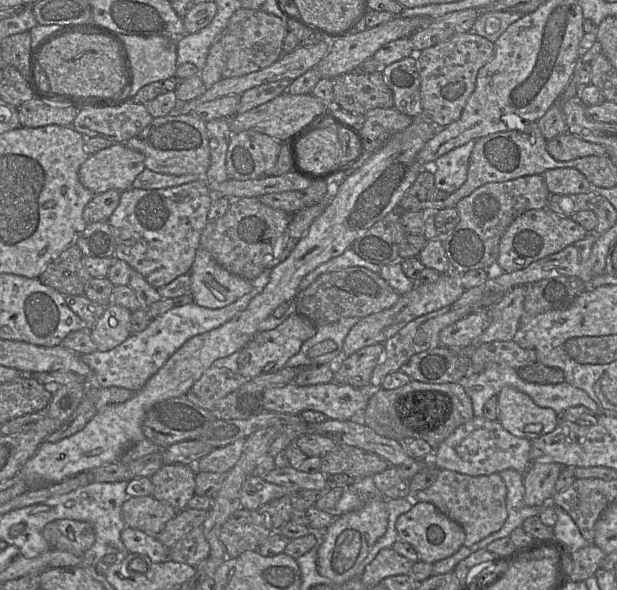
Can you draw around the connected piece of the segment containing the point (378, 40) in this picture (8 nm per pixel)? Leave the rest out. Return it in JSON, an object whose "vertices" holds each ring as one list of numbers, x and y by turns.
{"vertices":[[399,16,376,27,357,31,344,38,332,41,330,51,314,68,318,72,320,78,327,79,333,79,339,75,353,72,356,66,366,59,373,57,376,51,385,44,399,38,409,38,415,31,425,28,430,22,435,22,433,17]]}

